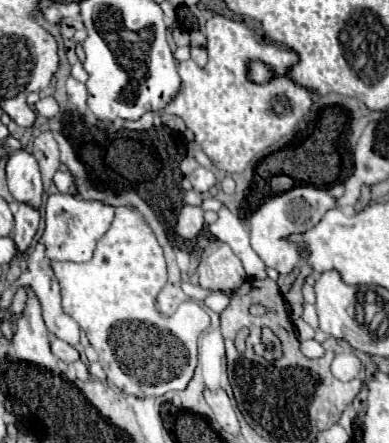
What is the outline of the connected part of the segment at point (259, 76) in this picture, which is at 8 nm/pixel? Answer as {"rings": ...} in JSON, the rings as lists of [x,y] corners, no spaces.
{"rings":[[[251,63],[247,67],[247,73],[249,73],[249,81],[255,81],[255,83],[267,83],[271,79],[271,71],[267,71],[265,65]]]}

